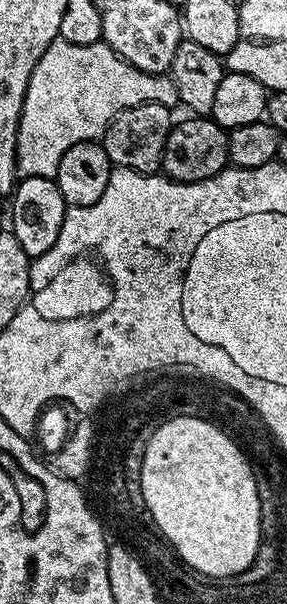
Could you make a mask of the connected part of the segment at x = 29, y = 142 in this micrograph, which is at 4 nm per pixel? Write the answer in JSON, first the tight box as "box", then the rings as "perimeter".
{"box":[16,37,180,178],"perimeter":[[[58,37],[41,56],[37,68],[33,68],[33,76],[29,80],[29,88],[25,92],[25,104],[21,112],[21,124],[17,132],[17,164],[16,171],[22,177],[54,178],[57,168],[61,164],[61,156],[73,148],[78,142],[94,142],[102,139],[109,128],[109,124],[125,108],[133,108],[137,104],[156,102],[162,106],[178,107],[180,101],[175,82],[167,74],[150,74],[133,68],[133,64],[126,62],[106,42],[100,40],[82,46],[69,44]]]}

